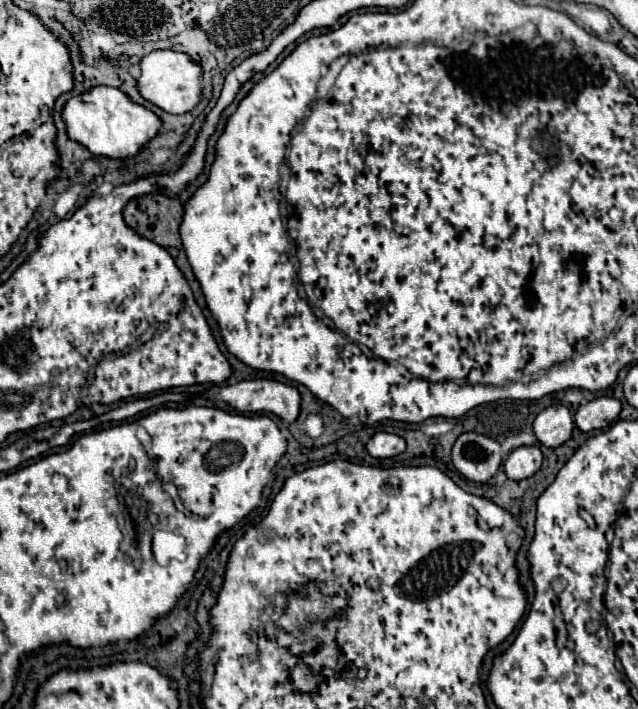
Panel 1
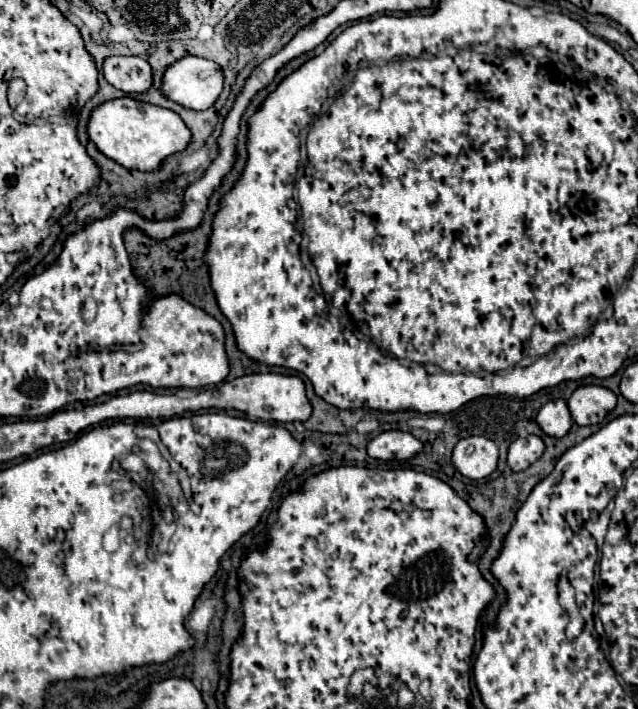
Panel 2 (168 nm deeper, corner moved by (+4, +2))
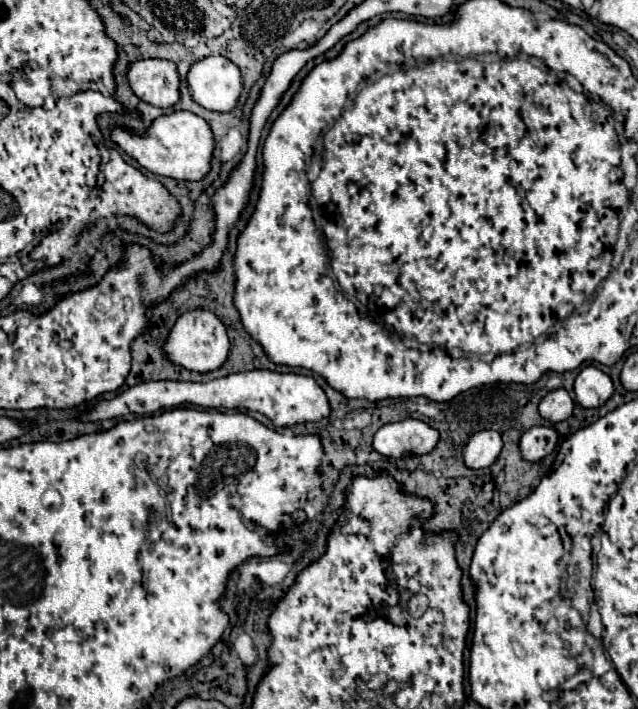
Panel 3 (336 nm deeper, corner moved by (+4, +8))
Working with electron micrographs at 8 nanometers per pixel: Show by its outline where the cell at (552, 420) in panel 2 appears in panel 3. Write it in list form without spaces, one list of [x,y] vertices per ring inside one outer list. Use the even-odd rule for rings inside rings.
[[[557,388],[557,390],[551,390],[539,404],[539,414],[551,422],[551,424],[557,424],[557,422],[563,422],[567,420],[571,414],[573,414],[573,408],[571,404],[575,404],[569,396],[569,392],[565,388]]]

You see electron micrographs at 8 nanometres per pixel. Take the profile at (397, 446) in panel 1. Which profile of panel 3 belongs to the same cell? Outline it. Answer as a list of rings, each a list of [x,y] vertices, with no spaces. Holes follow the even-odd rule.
[[[405,418],[385,424],[373,438],[373,448],[387,458],[403,458],[411,454],[427,454],[439,442],[439,432],[421,420]]]

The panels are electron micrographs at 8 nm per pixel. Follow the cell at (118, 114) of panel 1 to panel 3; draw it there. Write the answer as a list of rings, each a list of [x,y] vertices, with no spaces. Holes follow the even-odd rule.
[[[185,110],[161,114],[149,124],[145,134],[137,134],[127,126],[113,126],[111,140],[119,148],[123,148],[125,154],[135,158],[143,168],[157,176],[169,176],[177,180],[201,180],[211,166],[213,154],[211,128],[203,118]]]

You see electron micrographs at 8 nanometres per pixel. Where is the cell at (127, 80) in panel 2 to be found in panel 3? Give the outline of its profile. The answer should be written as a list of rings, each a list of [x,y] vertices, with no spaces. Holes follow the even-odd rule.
[[[147,58],[137,60],[127,70],[127,82],[137,98],[169,108],[179,100],[179,74],[177,66],[169,60]]]

